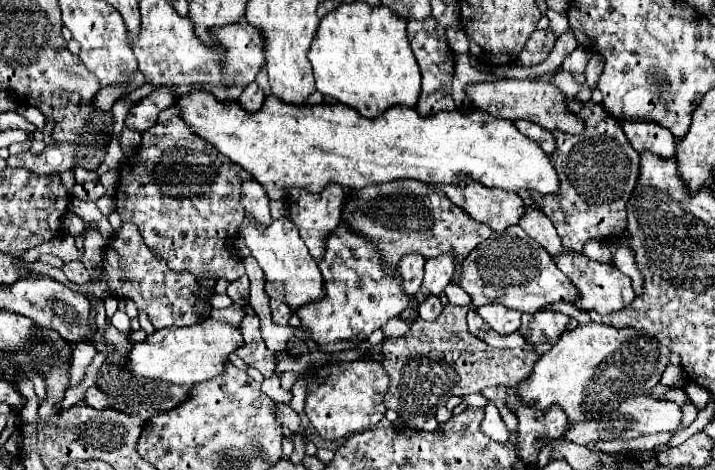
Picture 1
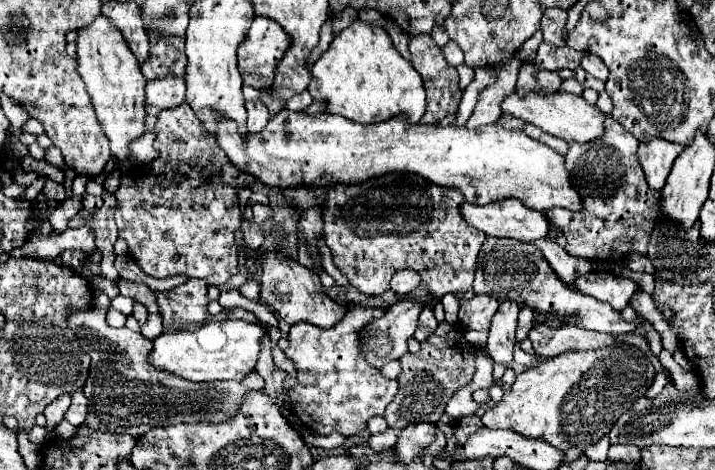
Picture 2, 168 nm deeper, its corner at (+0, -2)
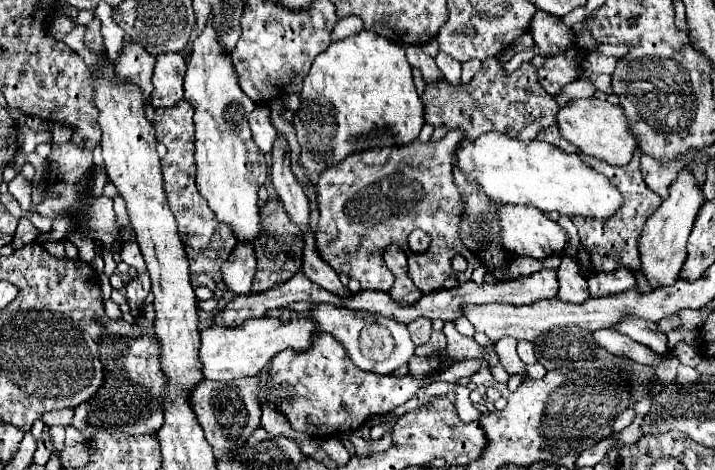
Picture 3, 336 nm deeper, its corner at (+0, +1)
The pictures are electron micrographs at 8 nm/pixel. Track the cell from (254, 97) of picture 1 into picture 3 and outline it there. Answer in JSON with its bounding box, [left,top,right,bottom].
[248,104,276,152]

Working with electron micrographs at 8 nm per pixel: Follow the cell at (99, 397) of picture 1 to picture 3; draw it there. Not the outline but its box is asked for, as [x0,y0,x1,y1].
[40,410,74,426]

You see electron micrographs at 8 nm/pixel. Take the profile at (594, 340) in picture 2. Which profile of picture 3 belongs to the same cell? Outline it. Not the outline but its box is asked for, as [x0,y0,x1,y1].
[594,328,662,368]

